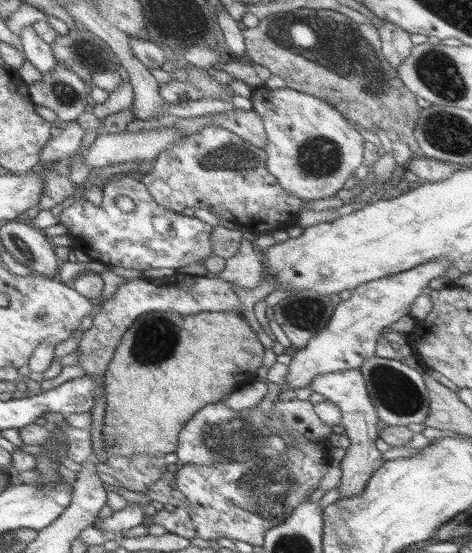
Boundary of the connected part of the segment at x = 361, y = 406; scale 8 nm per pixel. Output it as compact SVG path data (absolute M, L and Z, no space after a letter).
M359 369L334 372L324 375L318 375L316 379L310 381L310 389L314 396L319 396L330 403L334 403L341 412L340 425L344 427L345 435L350 440L350 447L346 448L346 454L341 460L342 478L338 501L342 499L352 499L358 497L371 475L385 462L383 452L376 448L378 433L378 415L376 407L368 395L363 376Z

